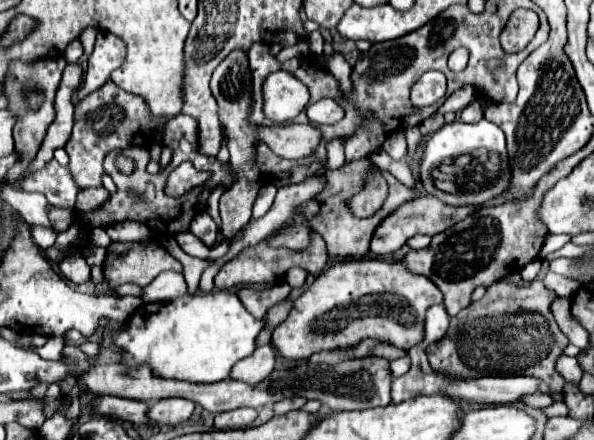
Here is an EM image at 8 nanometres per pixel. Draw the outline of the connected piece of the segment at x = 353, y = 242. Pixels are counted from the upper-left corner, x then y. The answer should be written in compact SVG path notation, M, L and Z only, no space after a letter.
M346 163L346 165L342 165L336 171L328 171L330 181L326 185L326 193L322 193L322 197L316 197L314 201L310 201L310 205L306 205L306 209L302 209L302 213L310 221L310 225L324 237L324 241L328 245L328 253L332 257L364 257L368 253L368 245L370 245L370 239L372 239L376 227L390 213L394 213L400 205L404 205L406 201L412 201L416 197L416 191L412 187L402 185L392 173L388 173L388 171L380 169L380 167L378 167L378 171L386 179L390 193L388 193L382 209L376 215L372 215L368 219L360 219L348 207L350 197L354 197L364 187L364 175L362 175L364 171L358 165L354 165L354 163Z

